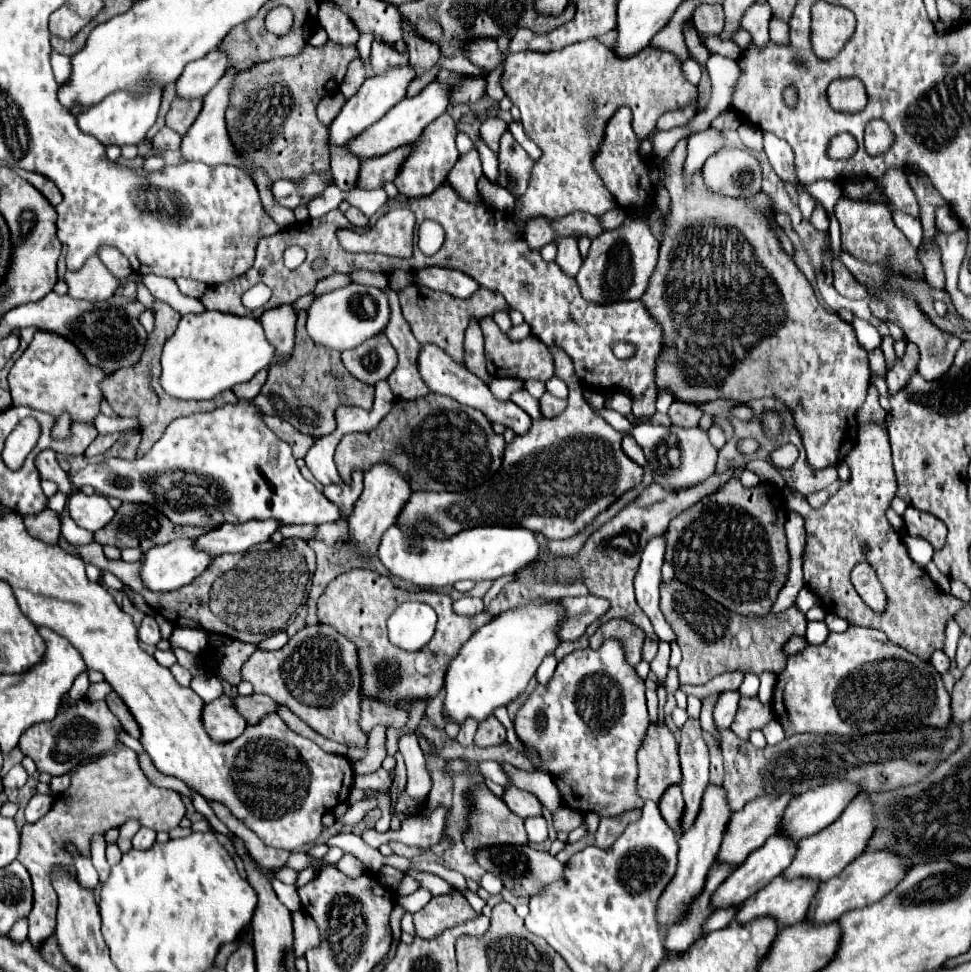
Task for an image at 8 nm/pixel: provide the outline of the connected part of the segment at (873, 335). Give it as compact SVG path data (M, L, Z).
M854 318L854 320L852 320L852 328L854 328L854 332L856 332L858 342L860 342L866 350L876 348L876 346L880 344L880 340L882 340L880 334L878 334L878 330L876 330L872 324L868 324L866 320Z

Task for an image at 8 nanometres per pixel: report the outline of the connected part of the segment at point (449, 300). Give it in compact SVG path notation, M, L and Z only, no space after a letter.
M410 284L410 286L402 288L398 292L398 296L400 296L402 314L412 328L412 334L420 342L434 342L454 362L460 362L460 364L464 364L464 332L466 332L470 318L472 316L484 318L484 316L492 316L496 310L506 310L506 312L510 310L508 302L504 302L504 298L500 298L500 294L494 294L492 290L484 290L484 288L480 288L472 298L462 300L462 298L452 298L450 294L444 294L444 292L434 292L424 286Z

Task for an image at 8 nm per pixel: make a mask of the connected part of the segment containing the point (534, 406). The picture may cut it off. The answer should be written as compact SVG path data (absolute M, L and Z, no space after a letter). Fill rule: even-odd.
M518 390L516 394L512 394L512 402L518 404L532 420L544 418L544 416L542 416L542 410L540 410L540 402L538 402L536 398L532 398L526 390Z

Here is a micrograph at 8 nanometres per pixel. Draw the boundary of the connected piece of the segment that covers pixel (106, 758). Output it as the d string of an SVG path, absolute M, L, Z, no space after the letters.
M124 746L76 768L70 776L72 780L68 790L56 796L50 812L44 814L38 822L24 824L22 828L22 848L18 860L28 868L32 876L34 908L28 916L28 940L32 940L32 946L36 946L36 950L40 950L42 942L50 938L56 928L58 894L52 886L52 870L64 868L68 874L76 874L76 866L72 862L74 856L66 848L68 844L74 844L78 854L90 856L92 838L96 834L106 834L112 828L120 828L128 818L136 818L142 822L142 826L156 832L168 832L170 828L176 828L186 814L182 796L176 790L154 786L142 772L138 754Z

